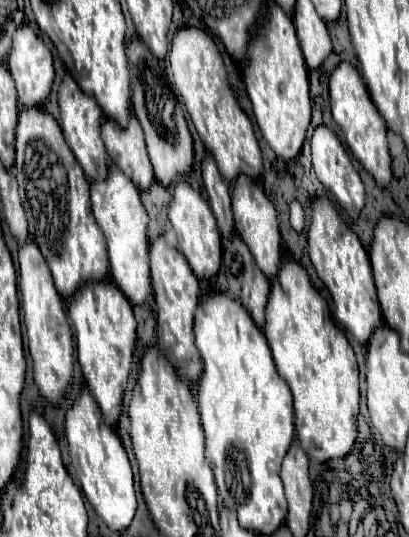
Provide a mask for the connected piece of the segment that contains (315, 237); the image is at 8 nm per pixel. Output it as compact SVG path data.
M329 198L311 202L311 226L307 234L309 258L317 276L327 286L335 304L337 322L359 342L365 344L375 328L381 324L381 308L375 292L371 264L357 234L341 220L337 208Z

